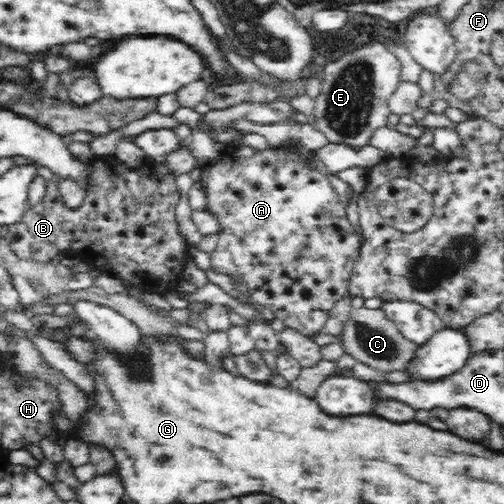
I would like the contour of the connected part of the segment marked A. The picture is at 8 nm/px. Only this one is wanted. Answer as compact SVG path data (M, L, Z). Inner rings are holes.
M285 145L268 148L252 148L247 146L230 147L224 151L214 164L208 164L202 167L201 183L205 188L207 195L206 209L214 213L220 219L219 242L213 252L211 252L211 266L214 271L219 273L240 273L246 279L246 286L242 288L241 293L250 298L252 302L262 304L271 309L275 316L284 321L286 327L298 329L305 336L314 336L321 332L329 318L330 310L344 296L348 295L348 278L350 277L353 266L361 255L362 233L358 226L354 226L345 213L344 206L338 199L338 194L326 174L320 173L316 167L300 158L300 152L297 149L290 151Z

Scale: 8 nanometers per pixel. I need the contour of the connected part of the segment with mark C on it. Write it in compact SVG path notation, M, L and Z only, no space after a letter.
M353 308L348 314L348 322L342 328L342 334L338 336L344 353L350 354L354 360L376 368L383 373L394 372L394 370L408 370L410 363L415 357L420 345L402 335L396 324L386 318L384 312L376 308L369 310Z

